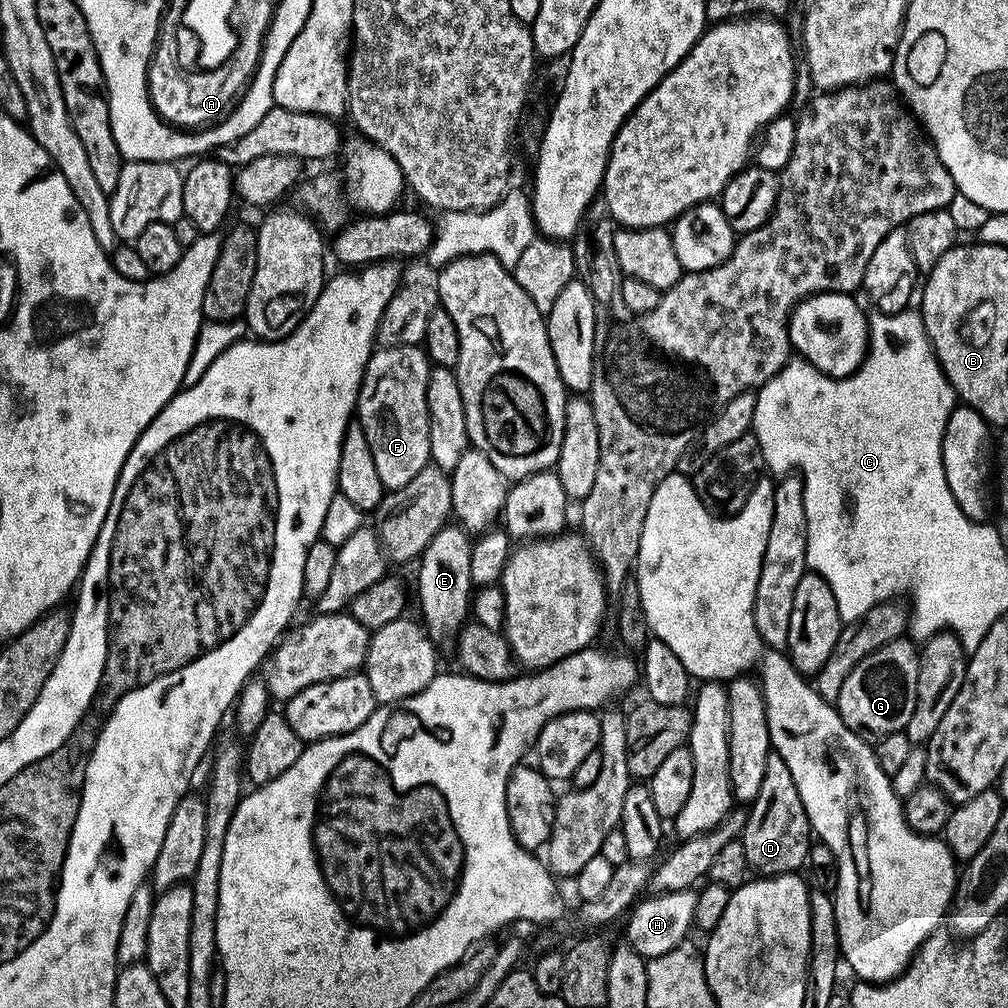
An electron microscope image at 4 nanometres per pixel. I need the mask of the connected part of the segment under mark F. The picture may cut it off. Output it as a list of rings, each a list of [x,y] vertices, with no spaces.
[[[419,344],[410,346],[394,346],[393,348],[377,347],[364,367],[364,377],[360,383],[358,401],[358,423],[366,434],[366,442],[370,442],[370,454],[374,456],[374,467],[378,470],[378,478],[382,478],[382,486],[393,490],[406,486],[418,472],[430,464],[430,418],[428,417],[428,379],[433,365],[427,352]]]

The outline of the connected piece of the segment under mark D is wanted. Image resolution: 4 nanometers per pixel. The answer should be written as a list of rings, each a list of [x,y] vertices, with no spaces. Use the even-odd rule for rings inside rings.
[[[771,752],[766,758],[766,775],[762,778],[762,787],[758,789],[758,798],[754,798],[747,813],[748,821],[742,841],[749,869],[760,878],[799,873],[807,865],[814,833],[802,806],[802,798],[798,798],[798,786],[794,786],[794,778],[777,752]]]

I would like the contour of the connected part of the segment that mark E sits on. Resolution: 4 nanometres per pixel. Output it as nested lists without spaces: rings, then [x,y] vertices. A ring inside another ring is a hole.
[[[445,526],[438,530],[418,560],[420,573],[416,588],[420,591],[420,612],[424,615],[423,627],[429,636],[439,638],[447,632],[459,633],[470,616],[470,597],[474,585],[470,578],[472,543],[469,533],[459,526]]]

